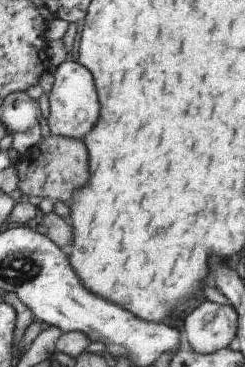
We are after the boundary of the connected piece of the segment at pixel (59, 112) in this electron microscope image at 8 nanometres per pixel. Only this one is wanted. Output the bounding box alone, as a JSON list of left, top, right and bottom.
[48,58,98,140]

